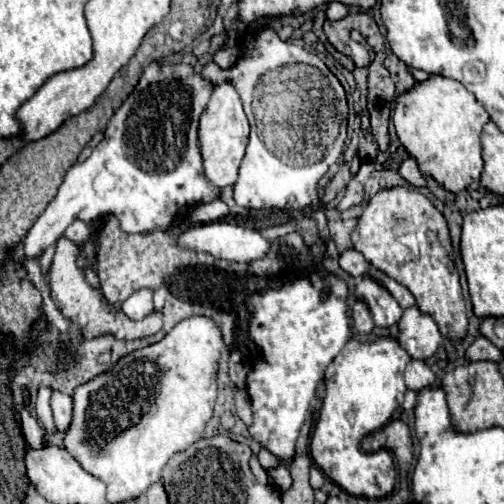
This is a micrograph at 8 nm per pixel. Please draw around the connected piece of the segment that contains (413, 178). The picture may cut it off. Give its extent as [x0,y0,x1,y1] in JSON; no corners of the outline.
[400,157,426,187]

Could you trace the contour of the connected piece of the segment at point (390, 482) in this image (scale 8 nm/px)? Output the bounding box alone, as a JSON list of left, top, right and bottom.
[310,337,410,499]

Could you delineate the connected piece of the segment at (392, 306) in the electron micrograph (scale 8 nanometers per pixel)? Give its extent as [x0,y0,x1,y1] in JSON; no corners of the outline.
[356,275,404,327]

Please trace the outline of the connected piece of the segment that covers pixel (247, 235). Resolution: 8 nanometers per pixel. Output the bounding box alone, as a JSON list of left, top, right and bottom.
[178,221,270,263]

